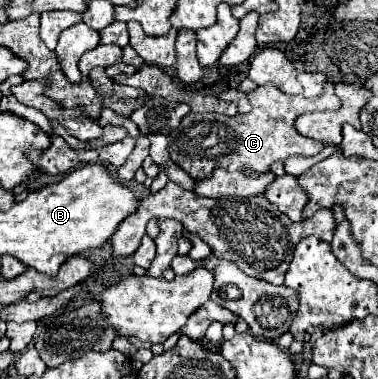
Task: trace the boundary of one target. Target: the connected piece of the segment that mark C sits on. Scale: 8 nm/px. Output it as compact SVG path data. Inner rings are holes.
M333 81L325 85L323 95L305 99L303 95L285 95L275 85L263 85L247 93L251 103L251 111L245 115L185 115L179 129L169 137L169 157L177 163L183 171L187 171L193 179L211 177L213 169L229 169L229 171L245 171L251 169L255 173L267 173L273 161L285 161L291 155L317 155L325 145L319 141L301 137L293 123L299 115L309 111L329 111L339 109L341 101L335 95Z

